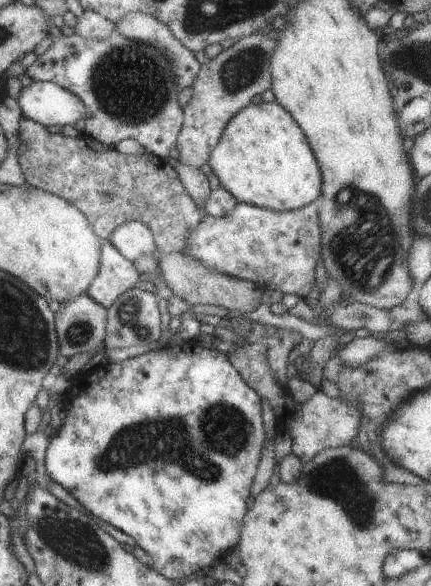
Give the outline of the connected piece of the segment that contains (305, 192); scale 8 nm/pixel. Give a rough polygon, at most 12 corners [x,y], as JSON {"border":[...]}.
{"border":[[275,101],[235,114],[208,165],[238,203],[290,211],[323,180]]}

